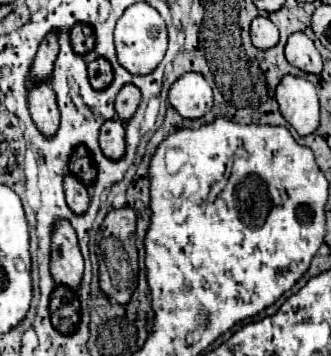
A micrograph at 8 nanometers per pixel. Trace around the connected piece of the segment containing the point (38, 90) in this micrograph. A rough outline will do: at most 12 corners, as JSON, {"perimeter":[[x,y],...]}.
{"perimeter":[[49,83],[29,89],[33,123],[45,137],[59,129],[59,107]]}

